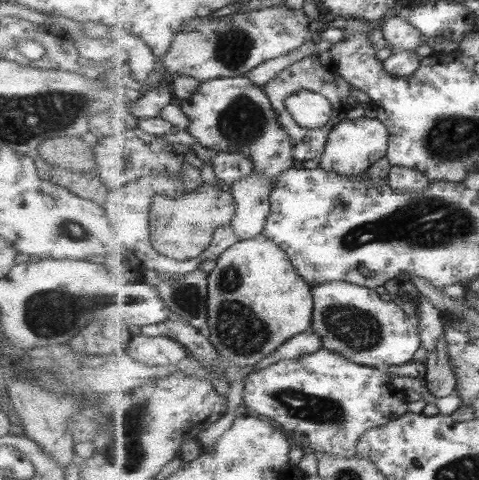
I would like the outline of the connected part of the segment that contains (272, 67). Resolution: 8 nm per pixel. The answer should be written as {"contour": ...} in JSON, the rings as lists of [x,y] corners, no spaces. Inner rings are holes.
{"contour":[[[317,41],[309,42],[309,44],[304,44],[285,56],[279,56],[279,58],[264,62],[258,68],[247,72],[245,76],[253,81],[254,84],[264,87],[268,83],[271,83],[271,80],[274,80],[279,73],[290,69],[299,60],[309,58],[309,56],[315,56],[315,54],[317,54]]]}

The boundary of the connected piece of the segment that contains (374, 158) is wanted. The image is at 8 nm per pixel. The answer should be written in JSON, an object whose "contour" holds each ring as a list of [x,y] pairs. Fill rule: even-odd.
{"contour":[[[359,117],[345,119],[336,124],[327,141],[326,151],[320,156],[319,167],[337,172],[349,178],[363,178],[378,160],[385,158],[389,148],[390,134],[387,125],[378,118]]]}

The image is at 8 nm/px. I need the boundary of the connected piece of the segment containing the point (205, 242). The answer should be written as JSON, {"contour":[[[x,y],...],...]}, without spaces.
{"contour":[[[203,183],[201,187],[186,193],[181,197],[169,198],[165,195],[157,195],[151,205],[150,233],[151,240],[157,251],[177,260],[191,260],[201,256],[211,246],[214,240],[214,232],[219,227],[230,225],[235,217],[236,202],[232,192],[223,191],[221,183],[211,185]]]}

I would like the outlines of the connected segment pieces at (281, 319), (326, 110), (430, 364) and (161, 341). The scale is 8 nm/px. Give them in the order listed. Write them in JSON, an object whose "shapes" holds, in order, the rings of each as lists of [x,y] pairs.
{"shapes":[[[[261,233],[252,239],[240,240],[217,260],[217,266],[208,273],[207,313],[209,313],[209,340],[218,353],[245,367],[259,363],[263,358],[313,326],[315,308],[312,284],[297,271],[290,256],[268,236]]],[[[299,90],[285,99],[289,112],[297,124],[307,129],[323,127],[332,116],[332,106],[327,98],[312,90]]],[[[445,332],[441,333],[437,341],[435,353],[427,356],[425,381],[427,388],[436,398],[454,395],[457,385],[457,373],[453,371],[449,359],[449,341]]],[[[134,335],[126,349],[135,361],[151,366],[175,366],[189,357],[189,349],[171,337]]]]}

